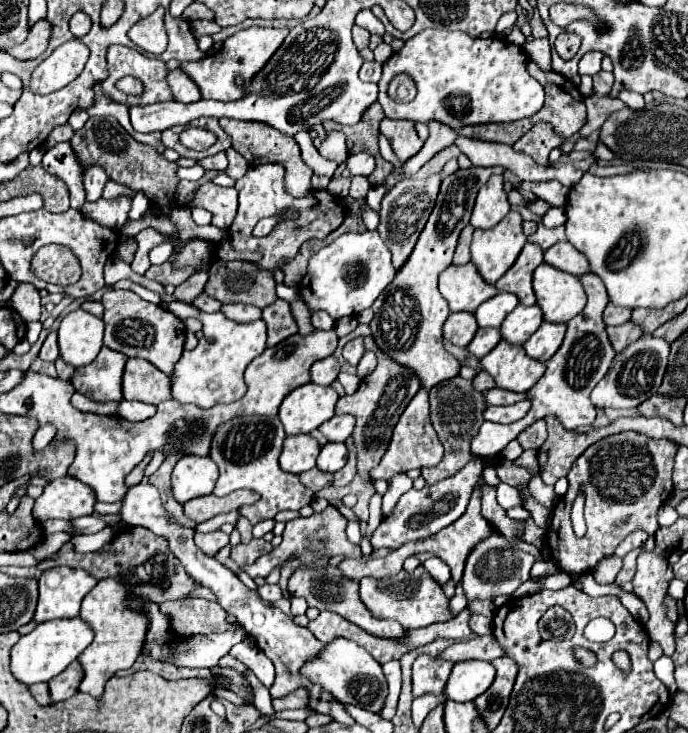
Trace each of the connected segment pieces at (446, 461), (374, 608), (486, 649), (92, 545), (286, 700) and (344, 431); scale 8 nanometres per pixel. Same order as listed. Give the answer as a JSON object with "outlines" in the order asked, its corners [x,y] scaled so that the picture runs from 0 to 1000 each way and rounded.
{"outlines":[[[[664,513],[664,516],[647,518],[647,521],[629,527],[629,532],[624,535],[624,551],[626,551],[626,578],[632,584],[632,589],[638,592],[638,600],[647,611],[647,622],[632,638],[612,641],[612,649],[618,652],[621,660],[635,660],[647,649],[664,647],[682,628],[696,625],[690,619],[682,619],[682,603],[693,595],[693,589],[702,578],[705,548],[702,548],[699,535],[693,535],[682,518],[673,518]]],[[[606,772],[603,780],[597,780],[597,783],[583,778],[583,783],[577,783],[571,789],[528,789],[522,794],[522,813],[525,813],[525,821],[531,824],[531,829],[539,832],[539,838],[545,843],[577,846],[589,859],[615,857],[629,849],[656,846],[653,816],[647,813],[644,802],[621,783],[621,778],[615,772]]],[[[717,865],[693,868],[682,876],[664,876],[653,884],[647,884],[635,898],[650,903],[673,903],[673,900],[717,900],[731,895],[731,887]]],[[[154,719],[150,723],[128,730],[113,730],[103,735],[110,753],[126,754],[147,749],[164,734],[164,720]]],[[[433,939],[416,951],[395,955],[395,962],[403,971],[417,967],[436,967],[448,963],[449,948],[443,939]]],[[[496,565],[496,568],[484,568],[478,576],[467,578],[464,587],[481,603],[501,603],[510,595],[513,581],[516,581],[516,570],[510,565]]]]}

